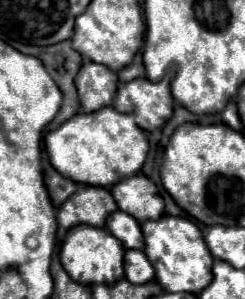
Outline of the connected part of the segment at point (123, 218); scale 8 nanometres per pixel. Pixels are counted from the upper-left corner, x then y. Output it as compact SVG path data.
M125 211L113 213L113 217L109 217L109 221L107 221L107 229L125 245L125 249L143 249L145 247L139 221L133 219Z

